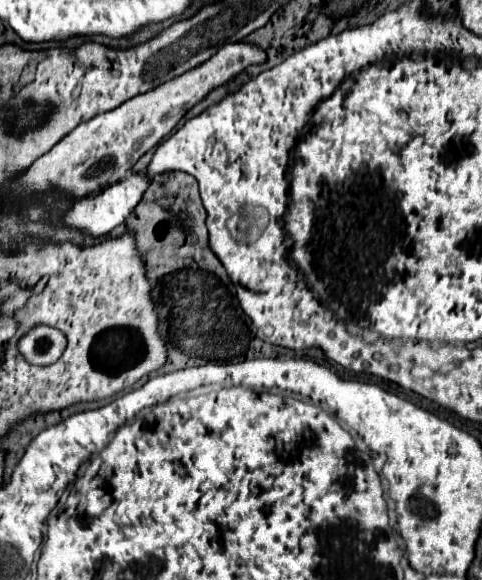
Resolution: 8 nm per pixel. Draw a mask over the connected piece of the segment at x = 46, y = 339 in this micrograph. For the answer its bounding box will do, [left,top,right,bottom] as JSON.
[17,324,67,366]

